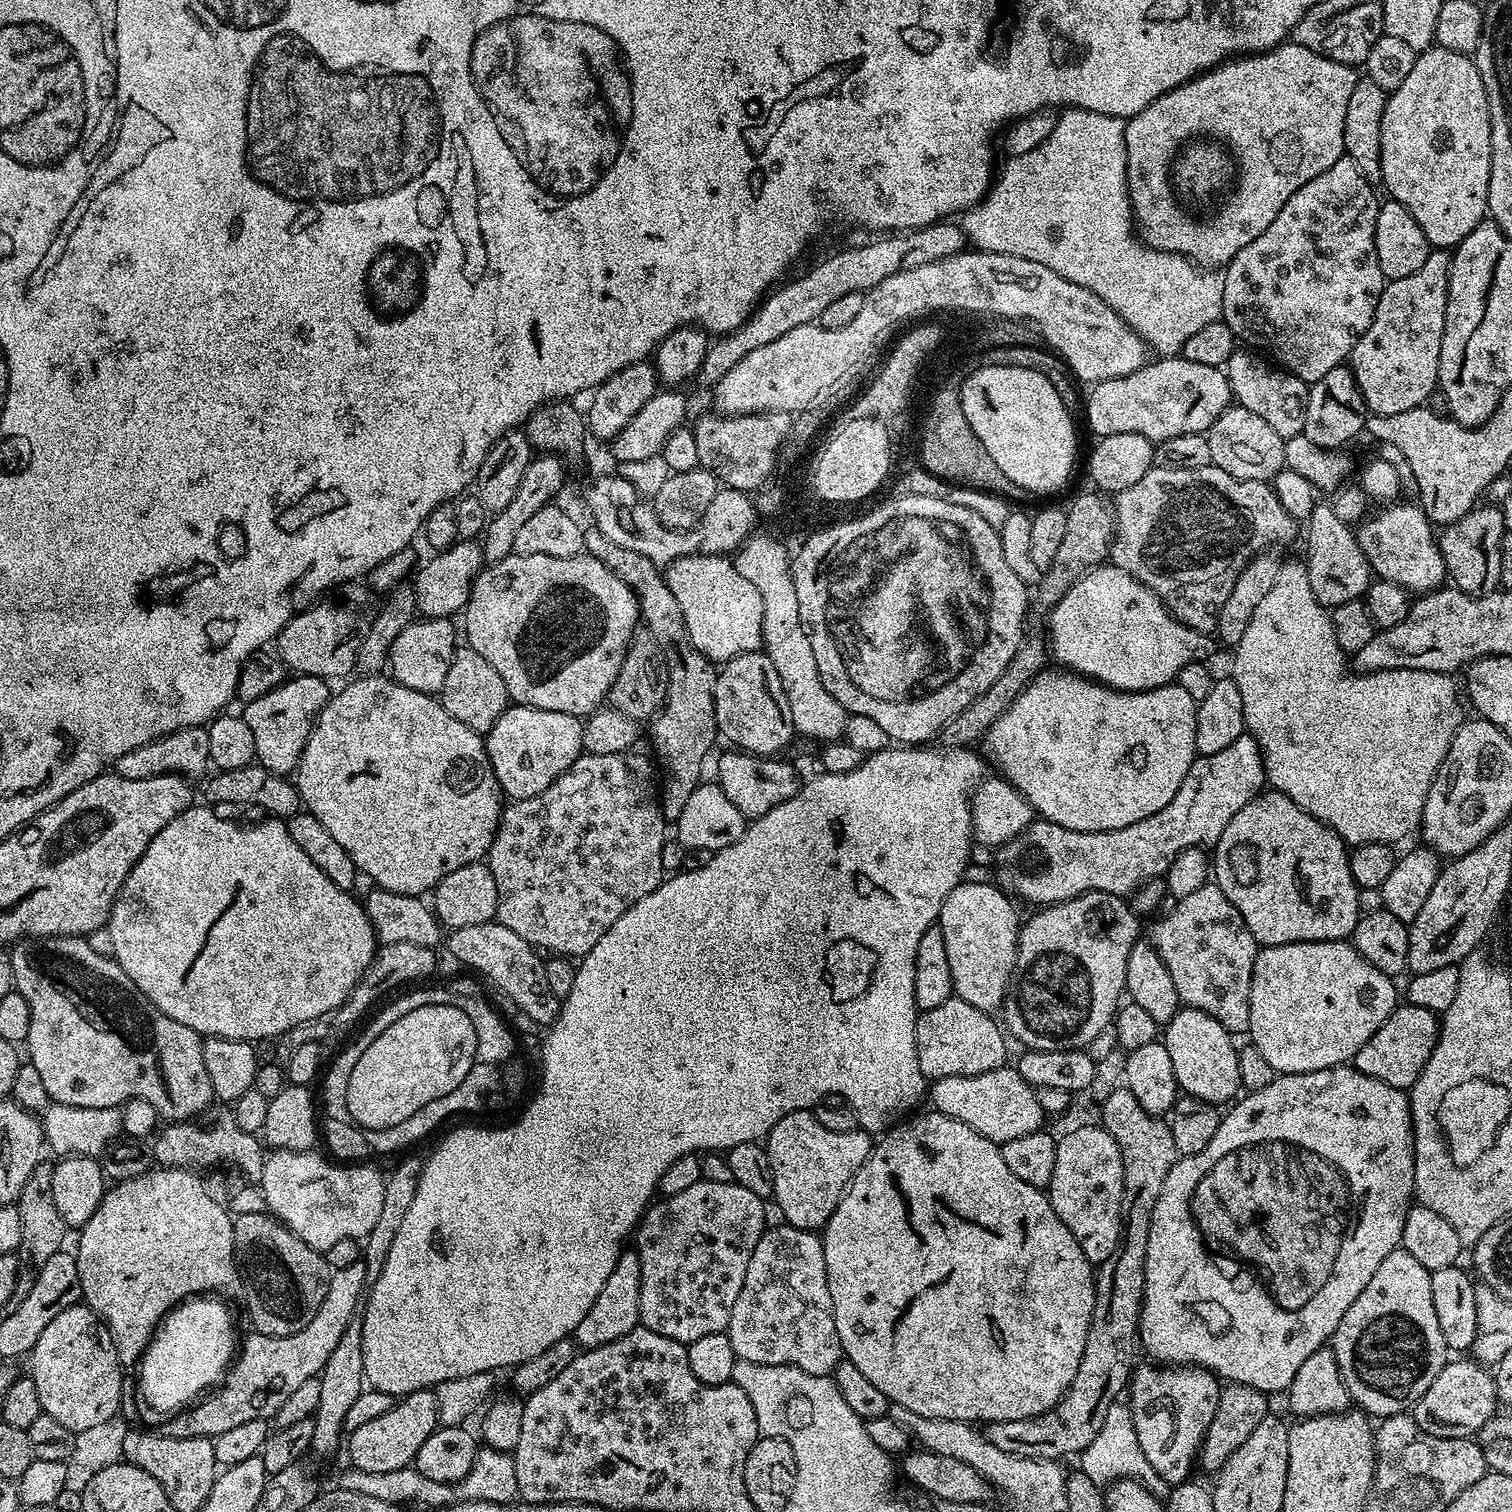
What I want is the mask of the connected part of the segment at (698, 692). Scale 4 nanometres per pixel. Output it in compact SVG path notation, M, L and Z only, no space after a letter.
M595 526L584 528L584 552L598 558L602 566L618 574L618 578L630 586L640 602L643 623L648 623L645 624L647 631L654 634L664 651L664 660L668 663L668 689L663 708L650 724L652 748L657 756L655 759L660 759L672 776L698 775L712 743L718 740L714 710L717 669L713 661L703 656L690 642L682 609L678 607L678 598L674 598L665 573L654 562L650 562L650 558L634 550L626 550L626 546L618 546L618 542L604 539Z

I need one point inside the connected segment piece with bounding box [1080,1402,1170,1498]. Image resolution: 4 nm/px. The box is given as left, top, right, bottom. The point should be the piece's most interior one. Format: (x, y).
(1115, 1454)

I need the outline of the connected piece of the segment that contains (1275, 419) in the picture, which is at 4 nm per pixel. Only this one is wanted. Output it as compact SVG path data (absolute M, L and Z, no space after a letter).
M1238 348L1232 352L1224 369L1233 399L1239 407L1251 410L1265 419L1284 439L1303 433L1309 390L1309 385L1304 380L1275 366L1248 348Z

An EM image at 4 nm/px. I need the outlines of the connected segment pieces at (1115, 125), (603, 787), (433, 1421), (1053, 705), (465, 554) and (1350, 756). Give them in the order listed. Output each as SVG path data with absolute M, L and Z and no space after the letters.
M1065 108L1057 115L1056 129L1034 150L1030 150L1021 156L1011 157L1004 169L999 169L994 183L988 190L988 195L974 208L968 209L962 216L962 227L965 237L972 240L977 249L982 252L997 252L998 254L1010 254L1030 258L1030 262L1038 262L1054 274L1062 274L1070 282L1074 282L1083 288L1089 288L1106 306L1110 306L1124 321L1134 329L1144 340L1145 345L1153 353L1164 358L1172 358L1183 349L1186 338L1190 338L1202 326L1210 326L1210 322L1221 319L1222 316L1222 294L1224 293L1224 278L1219 271L1205 270L1201 265L1192 263L1184 256L1176 252L1162 252L1158 248L1150 248L1134 235L1134 221L1132 218L1132 203L1128 197L1128 159L1126 158L1126 138L1124 137L1124 126L1126 120L1122 116L1111 116L1110 114L1098 114L1094 110L1082 110L1081 108Z
M639 751L615 752L614 754L581 754L570 767L568 767L555 782L546 790L542 790L534 798L518 800L501 811L500 823L495 825L492 834L492 844L486 849L486 863L488 869L494 874L494 882L498 886L498 906L496 907L496 920L506 930L514 930L518 938L522 938L533 948L543 950L548 954L559 954L569 958L583 958L587 952L646 894L650 894L659 884L664 883L666 873L662 866L662 846L666 839L664 827L666 821L662 811L662 800L656 797L656 780L652 777L653 761L639 756Z
M419 1388L416 1392L409 1392L408 1395L399 1397L392 1408L386 1410L386 1414L366 1422L366 1426L358 1426L358 1430L354 1430L347 1437L346 1448L348 1444L348 1456L352 1459L349 1460L351 1467L366 1470L370 1474L386 1474L390 1470L402 1470L409 1467L415 1461L418 1450L422 1450L422 1442L430 1438L430 1434L436 1431L439 1424L440 1415L436 1405L435 1391Z
M1041 670L1033 676L1026 687L1014 698L1014 702L987 728L982 737L983 751L988 751L987 759L996 763L996 768L1001 777L1013 784L1017 790L1032 804L1032 811L1037 817L1054 822L1063 828L1078 830L1079 832L1109 832L1118 830L1122 826L1130 826L1147 816L1158 814L1174 794L1178 794L1178 786L1182 786L1182 778L1190 770L1190 766L1197 758L1196 750L1196 706L1197 701L1182 690L1179 682L1164 684L1160 688L1151 688L1145 692L1117 692L1096 681L1088 679L1071 670L1056 670L1048 672Z
M459 539L444 552L437 552L429 557L425 564L423 561L419 565L414 576L417 613L430 620L443 620L455 617L455 612L456 615L463 613L472 593L472 583L480 575L485 563L481 545L476 540Z
M1288 562L1281 563L1278 578L1274 586L1270 586L1270 594L1266 594L1258 610L1254 610L1254 618L1250 618L1250 626L1246 626L1246 634L1242 634L1242 642L1234 645L1234 652L1236 652L1236 661L1232 664L1231 675L1238 686L1238 694L1242 694L1244 723L1247 731L1255 736L1260 744L1260 752L1264 756L1264 775L1267 783L1275 791L1286 794L1302 810L1318 818L1326 827L1333 828L1349 846L1370 842L1396 846L1403 836L1410 835L1412 831L1415 833L1419 829L1426 794L1434 782L1436 771L1442 766L1450 750L1450 742L1454 734L1462 723L1460 700L1456 697L1456 684L1452 681L1451 675L1426 670L1382 670L1347 676L1344 673L1346 654L1336 641L1336 627L1332 625L1329 609L1320 604L1318 598L1314 598L1307 575L1302 574L1301 565L1299 568L1298 565Z

